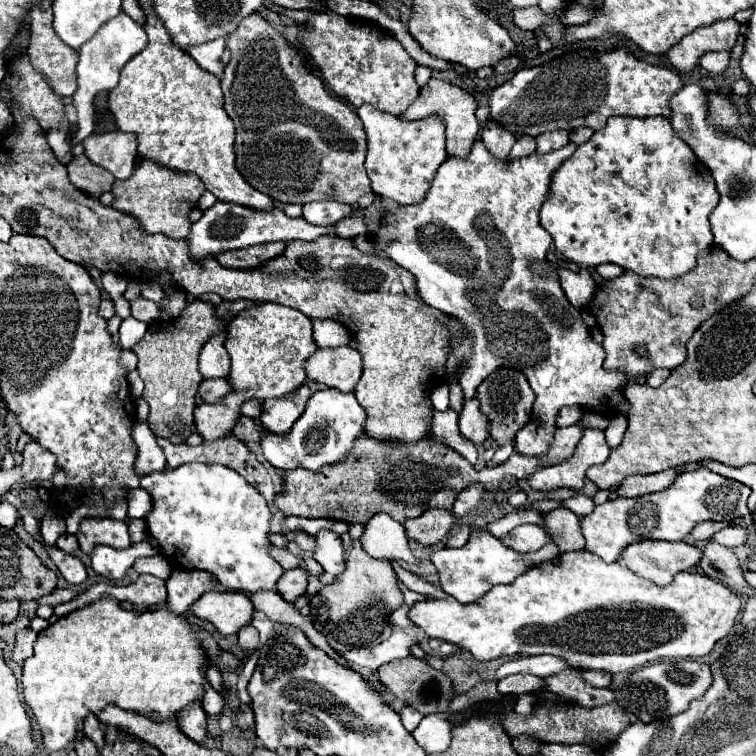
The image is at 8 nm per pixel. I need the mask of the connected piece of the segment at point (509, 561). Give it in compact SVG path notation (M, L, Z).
M471 527L469 541L461 549L443 547L439 551L431 553L431 563L437 567L441 589L455 597L459 603L477 603L491 587L495 585L509 585L519 575L523 575L529 567L541 565L545 561L553 561L559 555L559 547L555 541L549 541L545 547L541 547L535 553L517 553L515 549L505 547L501 541L497 541L489 531L481 527Z

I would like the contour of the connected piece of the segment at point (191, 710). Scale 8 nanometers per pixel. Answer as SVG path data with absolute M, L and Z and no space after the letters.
M193 703L189 707L185 707L179 715L177 715L177 723L179 729L193 739L195 743L203 743L203 739L207 737L207 723L205 723L205 711L201 705Z

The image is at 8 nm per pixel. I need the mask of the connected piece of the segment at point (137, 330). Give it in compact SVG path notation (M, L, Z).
M127 317L121 323L119 329L119 337L121 337L121 347L123 349L131 349L131 345L137 343L137 339L141 339L147 331L147 323L139 321L135 317Z

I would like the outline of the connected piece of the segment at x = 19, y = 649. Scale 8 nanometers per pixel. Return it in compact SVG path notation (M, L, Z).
M23 629L17 633L17 643L15 643L15 661L25 661L29 657L29 629Z

